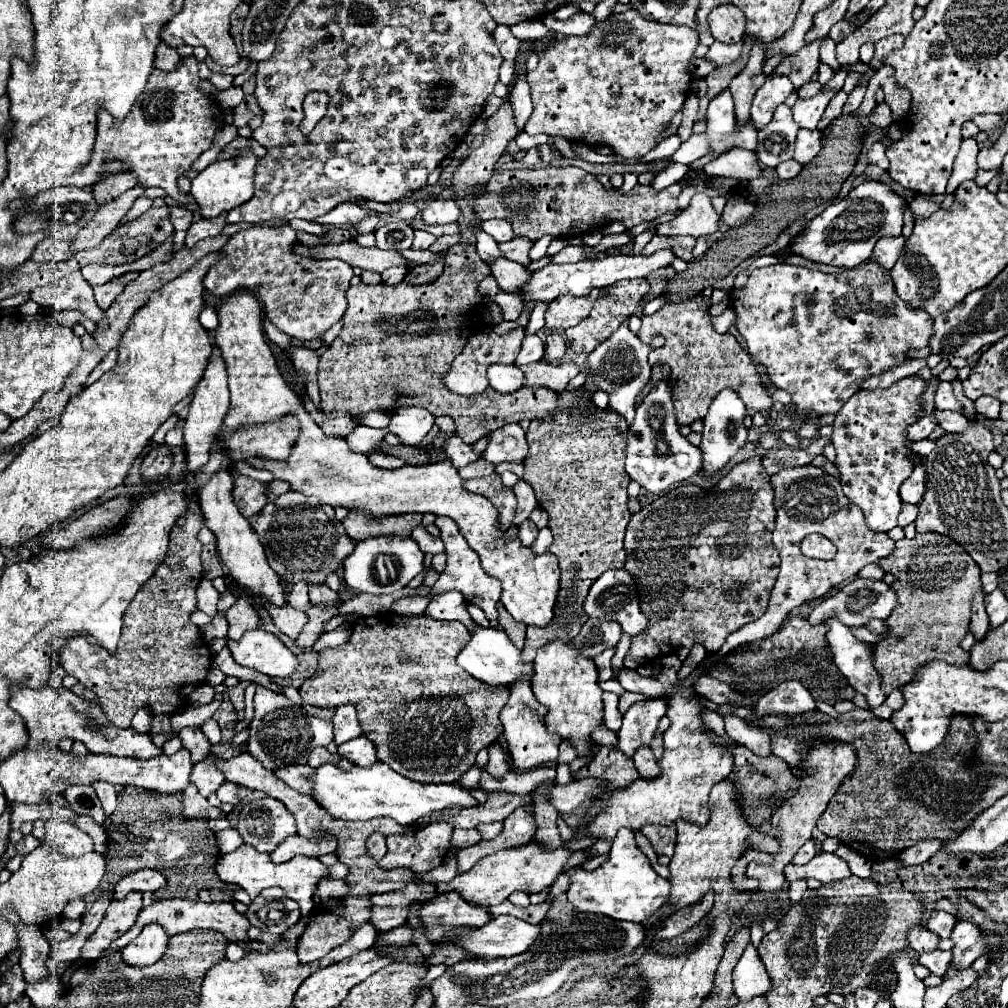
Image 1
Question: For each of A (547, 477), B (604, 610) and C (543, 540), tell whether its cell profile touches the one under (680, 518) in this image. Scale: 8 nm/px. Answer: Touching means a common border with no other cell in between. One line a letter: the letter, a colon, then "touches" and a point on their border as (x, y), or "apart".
A: touches (623, 541)
B: touches (647, 624)
C: apart

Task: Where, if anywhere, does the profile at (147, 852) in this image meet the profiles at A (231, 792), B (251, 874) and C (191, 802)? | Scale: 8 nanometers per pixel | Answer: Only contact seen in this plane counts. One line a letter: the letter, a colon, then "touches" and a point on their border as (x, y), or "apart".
A: apart
B: touches (220, 878)
C: touches (185, 813)

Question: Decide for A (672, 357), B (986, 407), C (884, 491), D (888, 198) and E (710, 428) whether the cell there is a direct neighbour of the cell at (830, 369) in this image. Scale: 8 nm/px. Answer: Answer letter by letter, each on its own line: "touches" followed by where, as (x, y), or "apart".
A: touches (750, 356)
B: apart
C: touches (846, 401)
D: touches (852, 266)
E: apart

